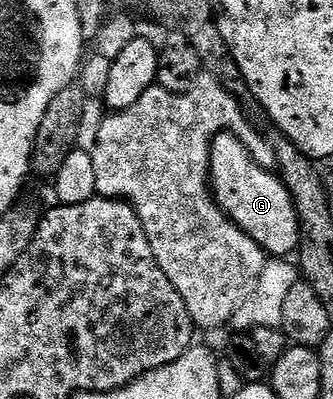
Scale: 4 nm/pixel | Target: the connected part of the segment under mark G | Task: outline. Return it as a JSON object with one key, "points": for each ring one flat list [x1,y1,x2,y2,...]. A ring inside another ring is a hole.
{"points":[[222,133,213,138,209,154,209,177,213,197,223,209,223,213,232,223,239,225,239,229,243,229,243,233,247,233,251,241,255,241,262,247,266,256,289,257,292,256,292,251,294,254,298,250,301,241,301,225,297,222,293,199,287,193,280,178,272,170,260,167,249,156,249,150,235,136]]}

